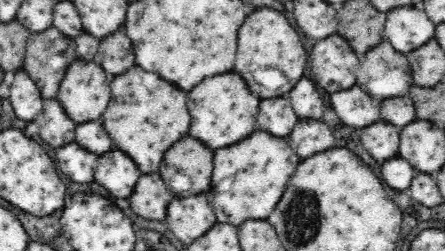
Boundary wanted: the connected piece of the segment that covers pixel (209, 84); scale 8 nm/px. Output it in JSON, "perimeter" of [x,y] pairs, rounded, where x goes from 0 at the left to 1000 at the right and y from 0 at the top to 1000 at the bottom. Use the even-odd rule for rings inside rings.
{"perimeter":[[[530,291],[481,299],[472,315],[458,315],[458,331],[449,331],[422,371],[422,394],[427,394],[427,458],[431,458],[427,538],[436,554],[449,554],[458,578],[476,594],[526,578],[553,554],[571,522],[584,394],[575,394],[562,371],[548,315]]]}

